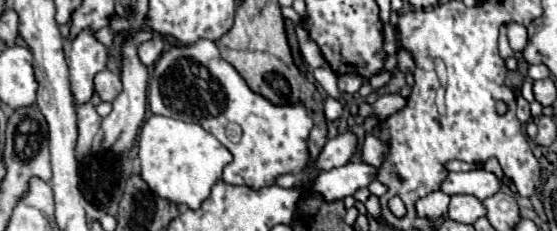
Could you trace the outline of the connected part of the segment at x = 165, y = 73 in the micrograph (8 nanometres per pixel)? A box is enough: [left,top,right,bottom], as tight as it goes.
[149,39,313,189]

